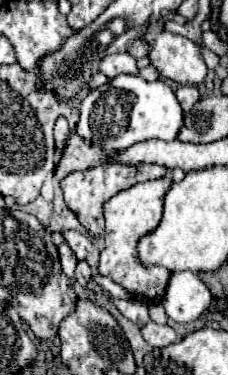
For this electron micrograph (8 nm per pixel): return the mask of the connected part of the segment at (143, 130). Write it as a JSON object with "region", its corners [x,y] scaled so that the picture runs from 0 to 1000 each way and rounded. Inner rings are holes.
{"region":[[[526,197],[474,224],[404,240],[351,283],[342,357],[447,400],[535,400],[649,368],[763,373],[807,336],[807,293],[763,240],[719,213],[640,219],[623,203]]]}

